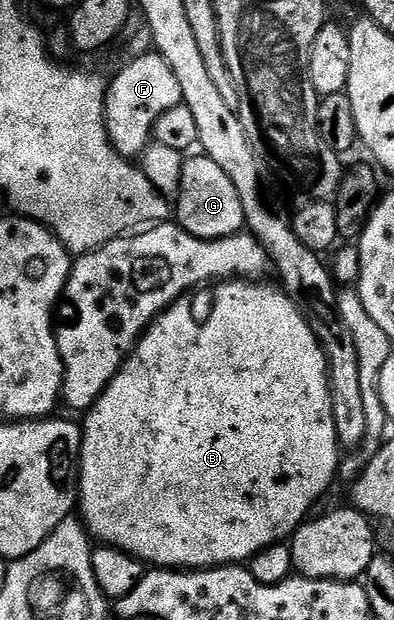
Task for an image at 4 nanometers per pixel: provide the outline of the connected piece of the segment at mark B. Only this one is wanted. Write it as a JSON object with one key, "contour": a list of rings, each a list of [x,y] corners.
{"contour":[[[225,279],[212,288],[201,287],[184,293],[150,323],[115,379],[107,383],[97,402],[84,414],[85,421],[81,425],[79,517],[94,542],[121,549],[150,566],[174,571],[248,563],[249,572],[260,585],[278,585],[294,572],[292,548],[288,544],[273,544],[284,537],[285,540],[292,538],[293,532],[314,512],[313,504],[328,491],[337,473],[339,446],[335,419],[331,415],[329,376],[323,347],[285,290],[276,284],[261,284],[265,283],[257,279]]]}

